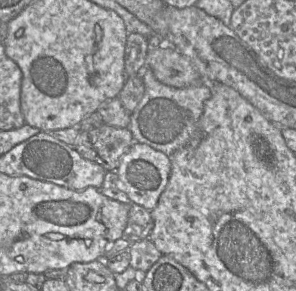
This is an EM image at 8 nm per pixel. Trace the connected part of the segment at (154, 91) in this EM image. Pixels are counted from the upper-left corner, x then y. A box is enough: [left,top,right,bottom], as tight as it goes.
[128,66,211,157]

